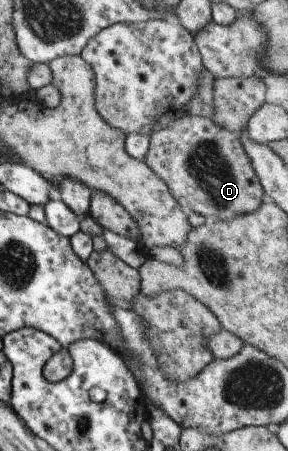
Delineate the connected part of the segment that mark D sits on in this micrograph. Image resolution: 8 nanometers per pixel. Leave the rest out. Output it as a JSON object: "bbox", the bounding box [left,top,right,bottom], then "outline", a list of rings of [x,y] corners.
{"bbox":[143,115,263,220],"outline":[[[182,115],[166,128],[149,136],[143,161],[168,186],[179,206],[207,219],[230,220],[258,210],[263,188],[236,133],[214,124],[211,119]]]}

